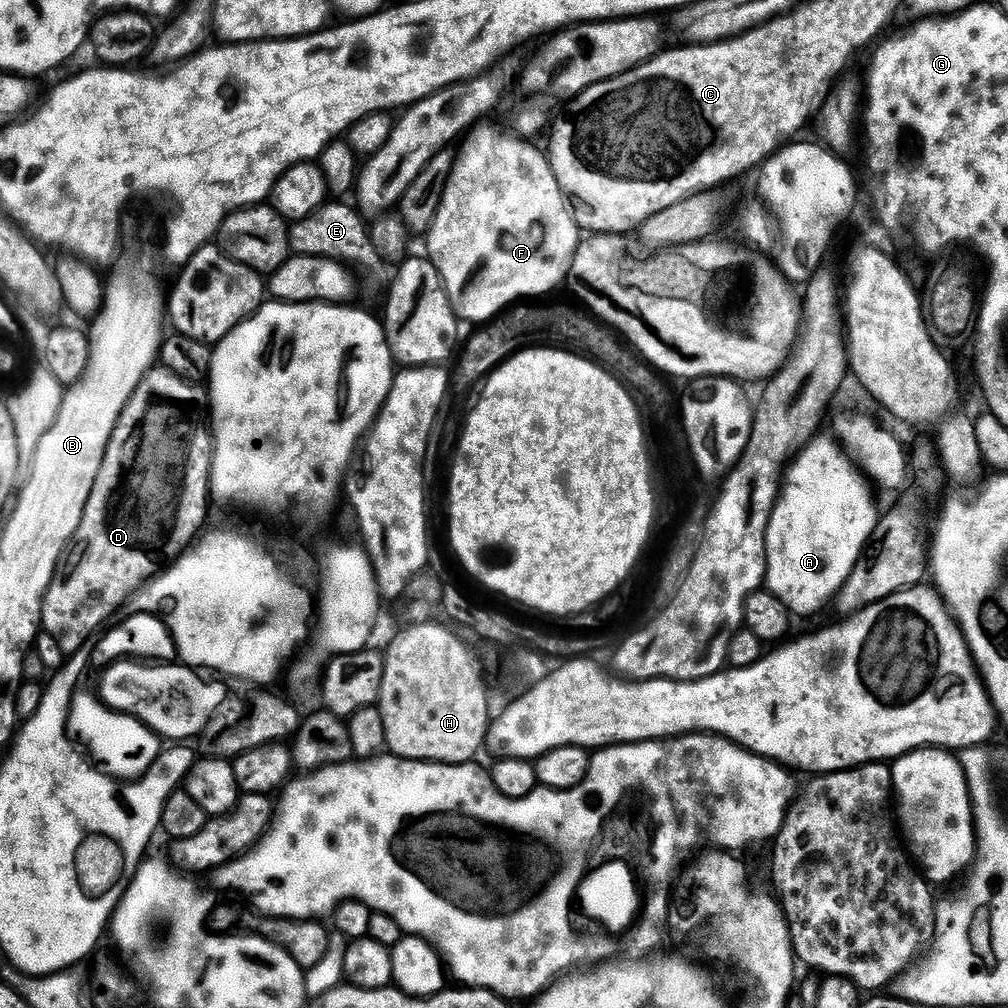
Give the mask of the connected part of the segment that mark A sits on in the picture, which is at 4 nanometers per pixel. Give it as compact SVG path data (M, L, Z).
M817 435L791 461L766 534L767 591L773 592L797 617L812 616L836 600L840 588L850 578L855 564L869 546L878 521L872 492L864 481L865 473L857 467L853 457L843 447L840 449L830 437L824 435Z

